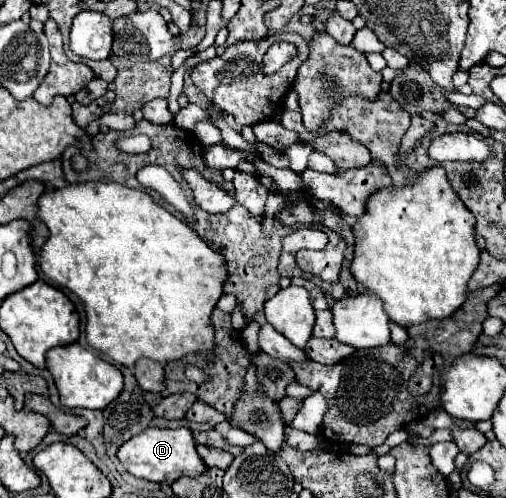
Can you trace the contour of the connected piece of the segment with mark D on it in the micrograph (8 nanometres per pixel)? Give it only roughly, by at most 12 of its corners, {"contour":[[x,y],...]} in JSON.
{"contour":[[148,427],[118,449],[146,481],[206,471],[186,427]]}

